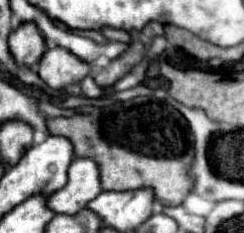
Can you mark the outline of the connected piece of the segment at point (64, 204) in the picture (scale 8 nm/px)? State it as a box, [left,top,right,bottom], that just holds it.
[48,158,102,214]

